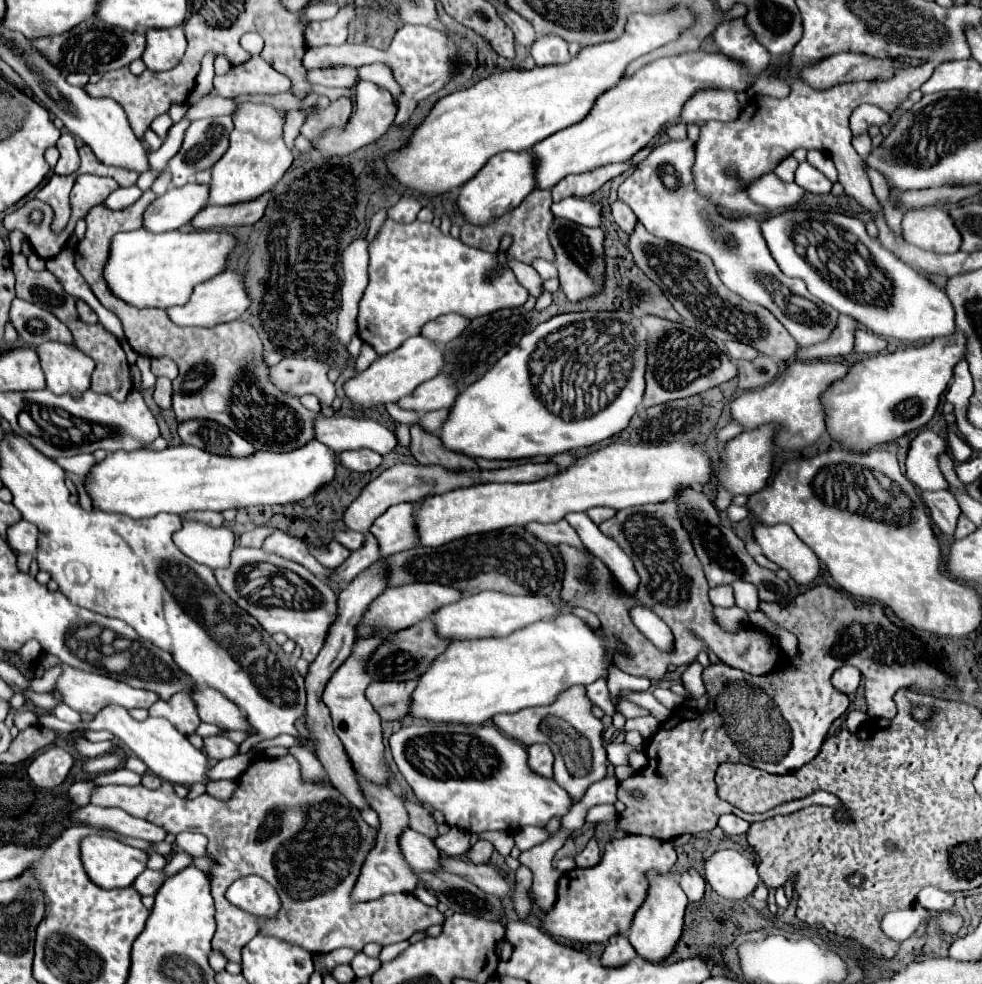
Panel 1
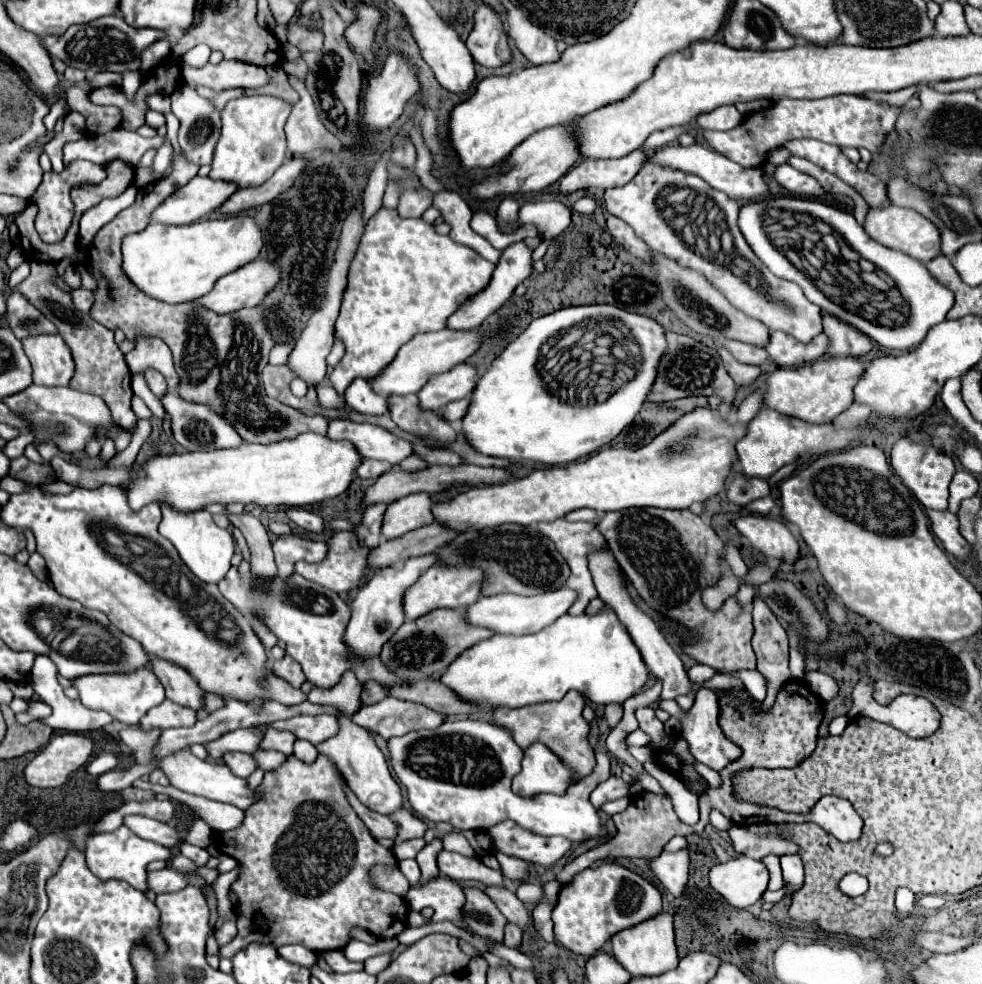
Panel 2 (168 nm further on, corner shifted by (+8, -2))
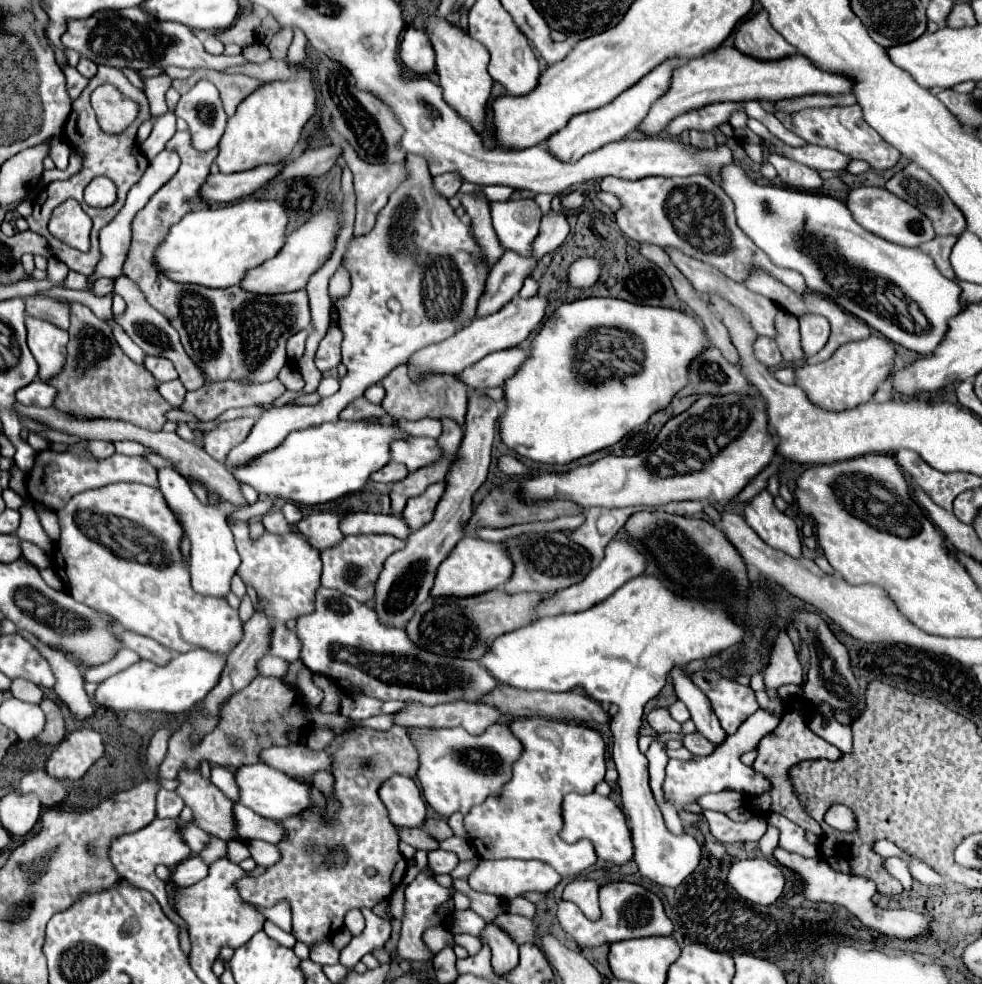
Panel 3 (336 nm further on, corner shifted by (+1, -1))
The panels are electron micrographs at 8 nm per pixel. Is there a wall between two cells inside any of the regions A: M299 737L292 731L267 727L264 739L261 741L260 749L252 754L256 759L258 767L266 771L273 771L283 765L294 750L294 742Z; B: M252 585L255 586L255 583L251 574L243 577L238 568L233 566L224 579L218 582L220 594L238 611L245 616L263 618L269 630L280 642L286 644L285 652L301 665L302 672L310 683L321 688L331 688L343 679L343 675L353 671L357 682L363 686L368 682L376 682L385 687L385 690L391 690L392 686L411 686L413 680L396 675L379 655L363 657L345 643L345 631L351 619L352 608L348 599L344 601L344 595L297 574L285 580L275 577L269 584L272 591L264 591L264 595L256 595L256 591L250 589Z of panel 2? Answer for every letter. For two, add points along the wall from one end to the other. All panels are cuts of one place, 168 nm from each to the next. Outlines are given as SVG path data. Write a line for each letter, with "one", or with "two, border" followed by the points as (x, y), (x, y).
A: two, border (260, 749), (273, 748), (287, 755)
B: one

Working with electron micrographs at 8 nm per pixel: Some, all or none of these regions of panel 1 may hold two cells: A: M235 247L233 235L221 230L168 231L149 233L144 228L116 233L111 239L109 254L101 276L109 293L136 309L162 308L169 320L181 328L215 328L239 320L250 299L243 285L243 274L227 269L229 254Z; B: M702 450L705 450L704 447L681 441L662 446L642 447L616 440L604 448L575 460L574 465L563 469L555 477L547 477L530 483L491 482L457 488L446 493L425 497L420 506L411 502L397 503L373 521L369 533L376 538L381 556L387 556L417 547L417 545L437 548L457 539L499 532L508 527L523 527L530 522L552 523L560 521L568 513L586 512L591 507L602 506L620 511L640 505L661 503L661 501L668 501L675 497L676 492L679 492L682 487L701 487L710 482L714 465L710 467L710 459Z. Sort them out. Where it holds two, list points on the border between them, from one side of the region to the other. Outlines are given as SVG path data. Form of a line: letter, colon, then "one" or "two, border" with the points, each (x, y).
A: two, border (226, 269), (198, 283), (191, 290), (190, 296), (183, 304), (174, 304), (164, 309)
B: two, border (416, 505), (413, 523), (418, 544)

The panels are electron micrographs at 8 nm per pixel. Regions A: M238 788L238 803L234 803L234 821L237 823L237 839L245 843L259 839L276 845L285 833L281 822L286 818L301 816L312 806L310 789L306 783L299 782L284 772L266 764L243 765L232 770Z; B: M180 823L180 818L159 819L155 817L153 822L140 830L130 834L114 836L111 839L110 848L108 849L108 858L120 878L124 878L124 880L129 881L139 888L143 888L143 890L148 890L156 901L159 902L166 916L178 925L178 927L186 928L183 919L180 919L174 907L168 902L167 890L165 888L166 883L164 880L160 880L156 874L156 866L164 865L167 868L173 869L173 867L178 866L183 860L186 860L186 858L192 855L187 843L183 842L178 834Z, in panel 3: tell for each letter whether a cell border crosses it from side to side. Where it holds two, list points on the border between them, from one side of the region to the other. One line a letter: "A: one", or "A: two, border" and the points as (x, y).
A: two, border (238, 803), (245, 805), (264, 817), (280, 822)
B: one

